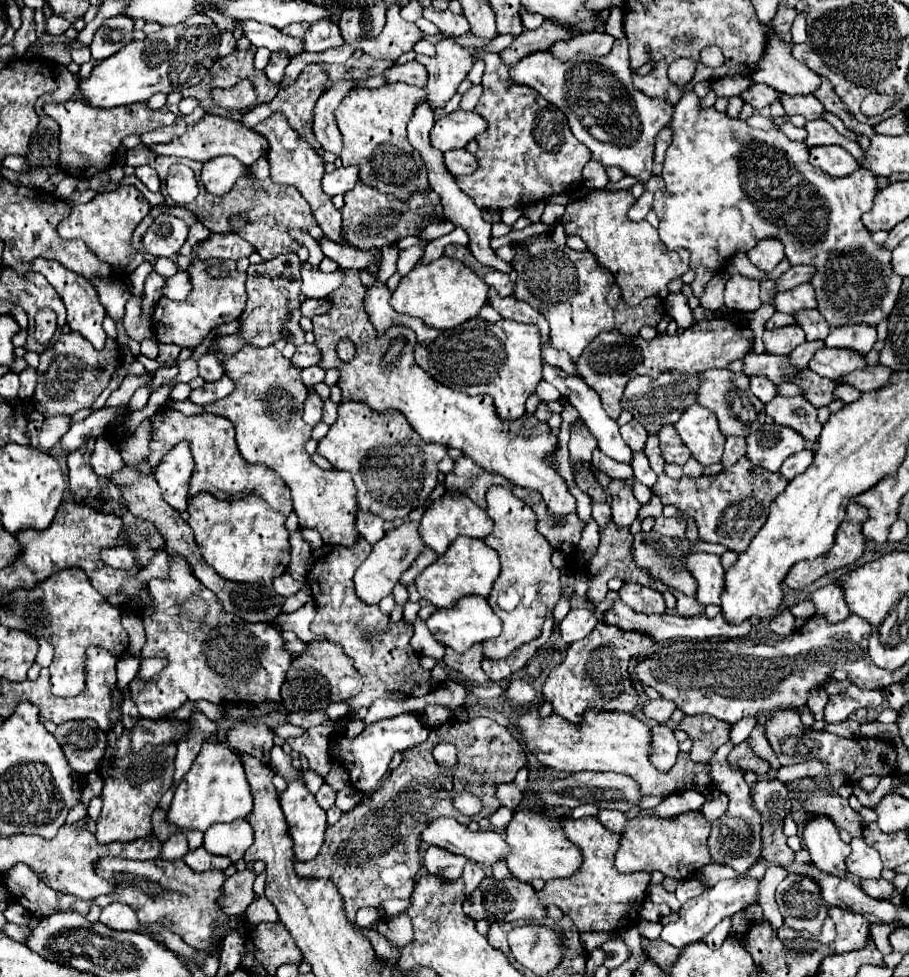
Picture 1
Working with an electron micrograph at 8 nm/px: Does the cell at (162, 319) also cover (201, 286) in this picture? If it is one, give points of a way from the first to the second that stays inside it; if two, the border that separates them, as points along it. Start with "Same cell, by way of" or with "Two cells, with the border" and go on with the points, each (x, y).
Same cell, by way of (195, 311)

